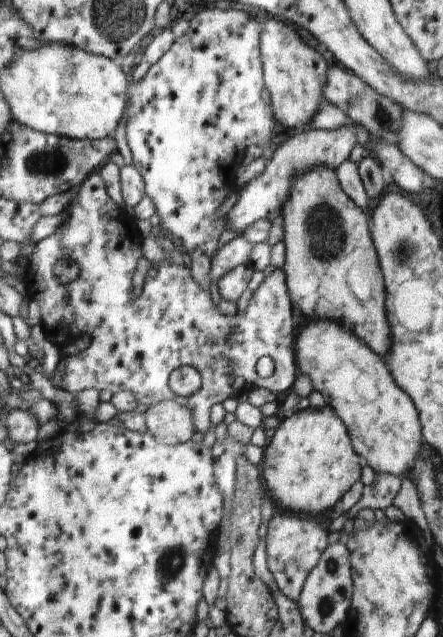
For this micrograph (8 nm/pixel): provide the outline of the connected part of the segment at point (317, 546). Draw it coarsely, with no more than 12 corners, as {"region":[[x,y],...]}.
{"region":[[279,508],[265,539],[279,590],[297,602],[327,546],[319,522]]}

